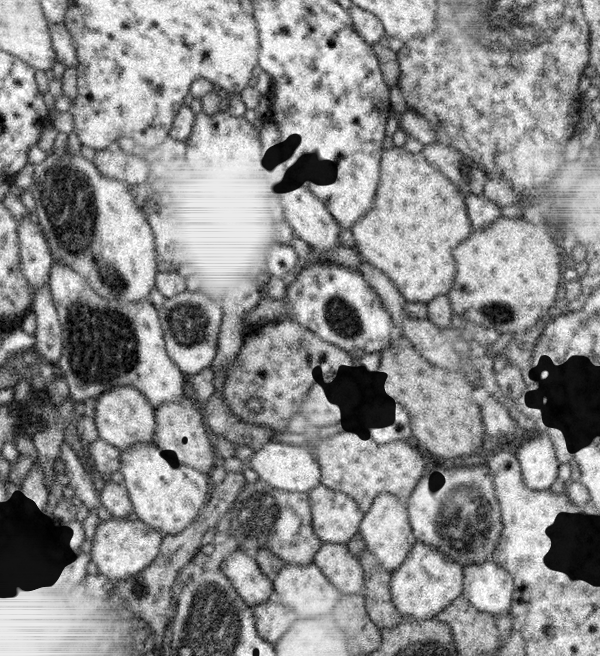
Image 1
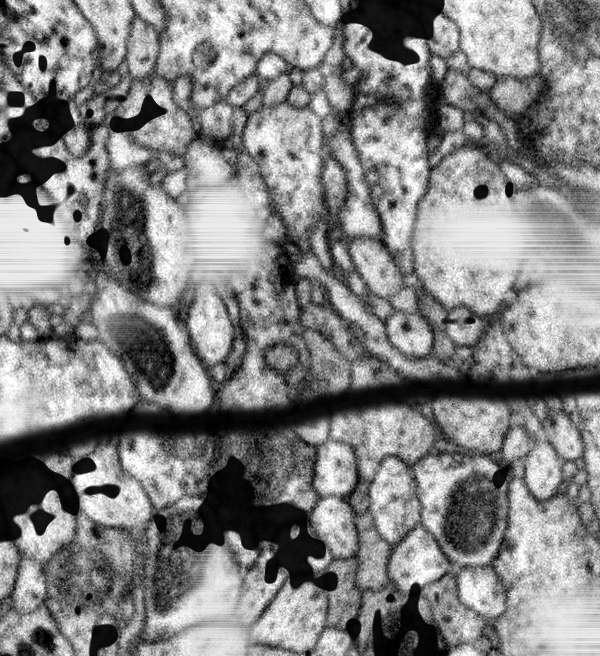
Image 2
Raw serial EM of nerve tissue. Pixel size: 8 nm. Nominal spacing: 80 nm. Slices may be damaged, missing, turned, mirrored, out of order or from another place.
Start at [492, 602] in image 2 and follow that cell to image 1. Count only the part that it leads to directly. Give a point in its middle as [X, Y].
[486, 585]

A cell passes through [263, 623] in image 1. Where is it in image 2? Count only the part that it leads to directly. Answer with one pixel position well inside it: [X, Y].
[259, 588]

